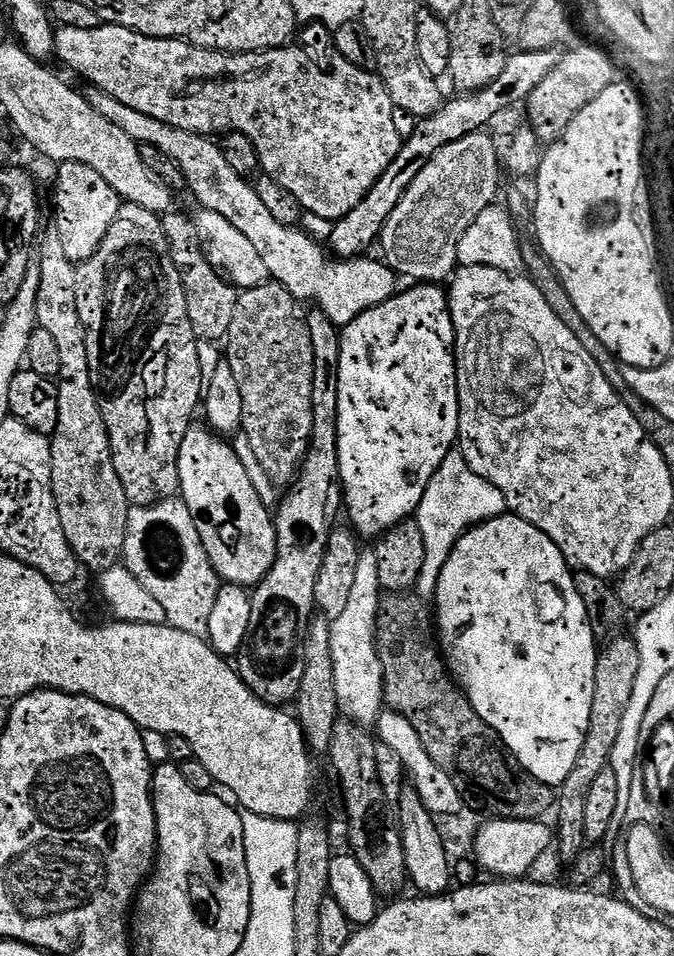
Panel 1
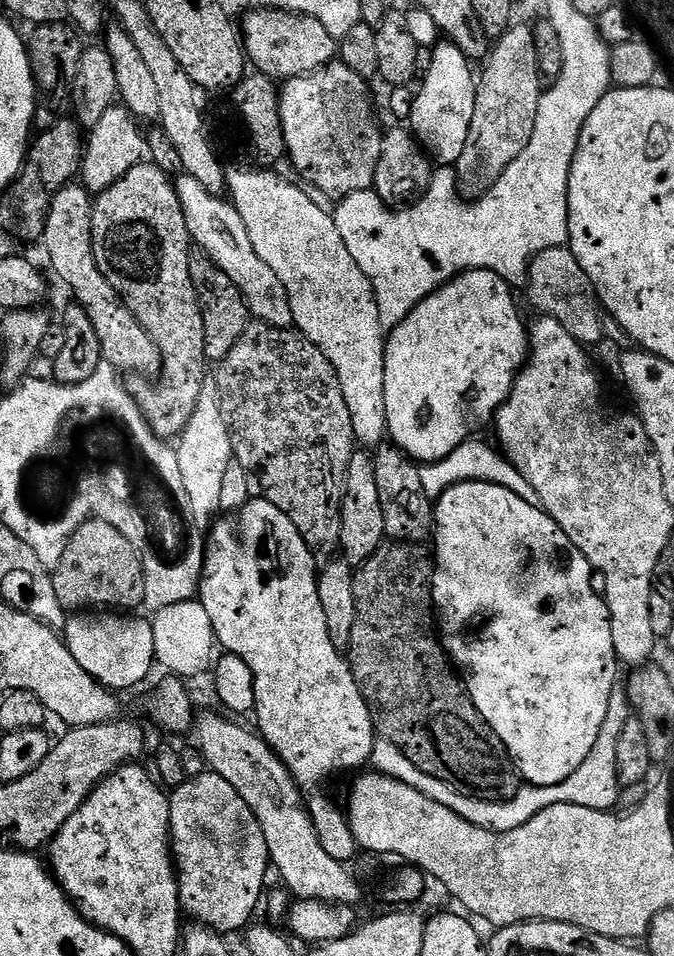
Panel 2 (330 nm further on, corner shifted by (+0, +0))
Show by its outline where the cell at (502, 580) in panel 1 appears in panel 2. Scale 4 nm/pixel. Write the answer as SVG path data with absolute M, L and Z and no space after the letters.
M462 482L446 494L442 494L434 504L434 541L436 540L436 556L434 552L434 571L432 573L432 602L435 615L438 617L438 632L442 643L451 659L458 665L466 685L468 696L474 702L478 714L498 734L498 738L506 746L516 771L529 784L538 786L554 786L558 782L566 782L582 762L594 750L594 742L598 742L598 734L602 734L602 721L606 719L606 710L610 707L612 691L618 687L616 668L618 661L614 650L612 627L608 617L608 605L604 597L592 585L594 573L590 562L566 538L564 531L551 520L543 508L530 506L518 494L508 488L486 482Z

